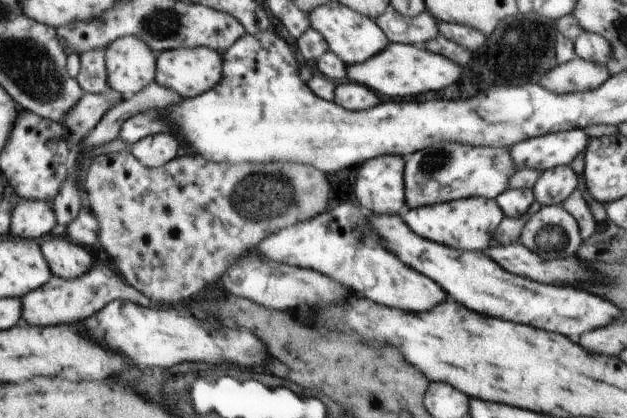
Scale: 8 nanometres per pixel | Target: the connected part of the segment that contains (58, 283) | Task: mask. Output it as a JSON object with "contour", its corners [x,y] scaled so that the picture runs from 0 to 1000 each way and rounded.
{"contour":[[[150,632],[147,646],[134,651],[124,665],[102,667],[85,660],[78,677],[35,711],[33,763],[35,770],[59,782],[112,775],[153,751],[169,727],[185,718],[201,718],[212,722],[212,727],[236,732],[236,737],[242,727],[242,718],[236,708],[230,708],[226,699],[220,699],[209,682],[199,679],[188,656],[175,646],[172,636]]]}

